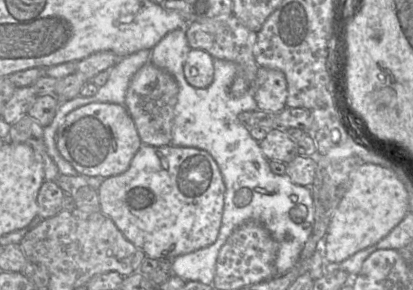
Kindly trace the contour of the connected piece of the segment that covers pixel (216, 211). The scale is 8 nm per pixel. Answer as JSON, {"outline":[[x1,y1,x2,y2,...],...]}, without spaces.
{"outline":[[143,144,132,159,129,168,122,174,105,178,98,189,101,211,112,219,127,240,142,250,146,257,153,259,174,259,179,255,188,254,212,245,219,235,225,193,226,186,219,166,207,151,194,147,179,147,172,144,160,147]]}

